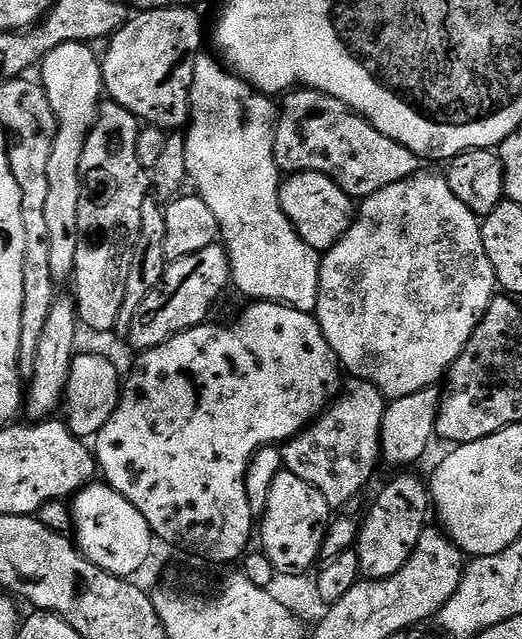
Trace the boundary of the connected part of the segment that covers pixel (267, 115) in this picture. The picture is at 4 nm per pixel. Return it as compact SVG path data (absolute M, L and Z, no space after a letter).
M202 54L195 58L195 74L189 91L191 115L184 133L188 179L197 187L194 188L196 195L207 202L211 214L215 214L219 236L231 262L232 287L250 296L248 299L253 302L286 304L300 312L316 313L321 293L321 256L299 238L281 209L283 173L273 157L278 109L264 92L258 92L216 55L213 56Z

